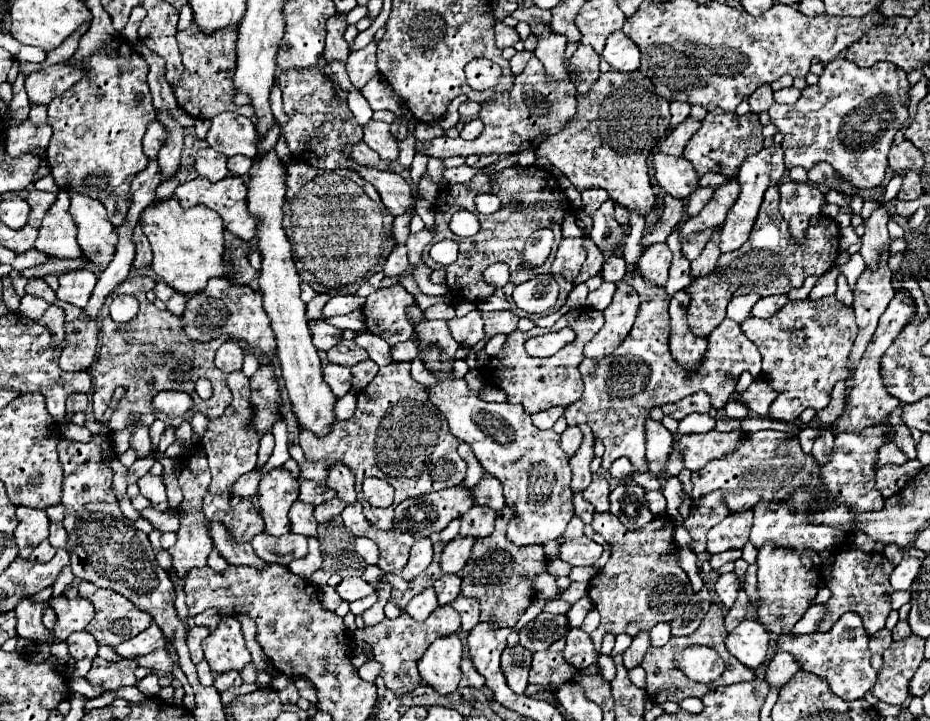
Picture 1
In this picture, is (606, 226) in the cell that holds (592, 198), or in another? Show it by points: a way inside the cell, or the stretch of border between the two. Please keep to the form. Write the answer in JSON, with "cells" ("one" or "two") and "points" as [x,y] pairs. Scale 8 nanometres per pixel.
{"cells":"two","points":[[592,216],[597,212],[597,209],[599,209],[599,207],[601,207],[601,205],[605,203],[605,201],[608,201],[610,198]]}

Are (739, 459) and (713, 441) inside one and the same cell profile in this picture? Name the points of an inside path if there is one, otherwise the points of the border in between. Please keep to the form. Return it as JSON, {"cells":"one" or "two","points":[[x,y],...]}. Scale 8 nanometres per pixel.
{"cells":"two","points":[[692,472],[702,469],[709,461],[722,459],[733,453],[742,443],[742,438],[746,434]]}

